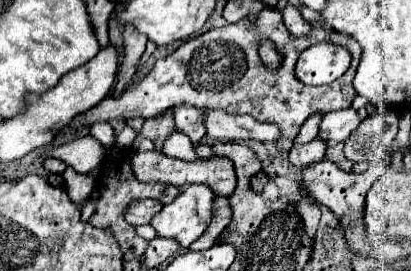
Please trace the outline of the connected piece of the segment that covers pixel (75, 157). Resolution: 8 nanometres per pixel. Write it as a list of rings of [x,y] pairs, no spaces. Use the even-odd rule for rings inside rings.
[[[83,136],[69,144],[53,148],[51,152],[45,152],[43,156],[59,158],[67,162],[75,172],[87,174],[89,170],[93,170],[93,166],[101,166],[101,162],[105,160],[105,148],[93,136]]]

